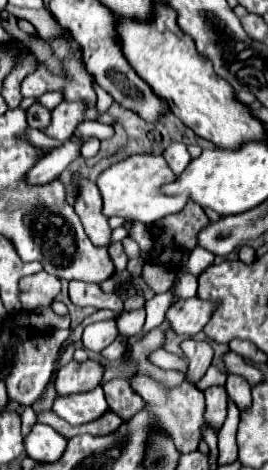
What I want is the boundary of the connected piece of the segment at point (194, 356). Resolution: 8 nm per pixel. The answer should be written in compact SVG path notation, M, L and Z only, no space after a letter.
M183 342L181 344L187 360L189 360L189 382L199 380L205 370L211 366L213 360L213 348L209 346L209 342Z

